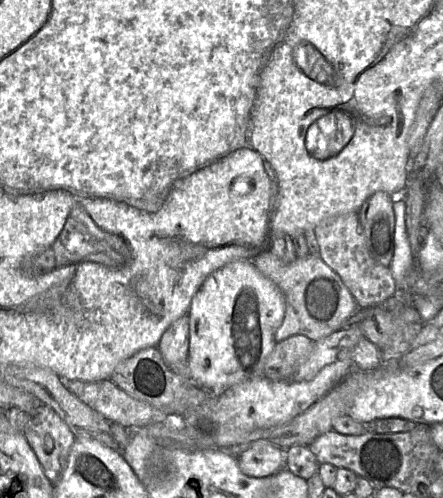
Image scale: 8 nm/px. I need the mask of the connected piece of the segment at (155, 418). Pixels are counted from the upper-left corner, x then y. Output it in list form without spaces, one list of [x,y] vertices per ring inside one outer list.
[[[111,380],[65,381],[67,389],[86,405],[103,415],[110,423],[123,427],[146,427],[163,422],[169,413],[137,400]]]

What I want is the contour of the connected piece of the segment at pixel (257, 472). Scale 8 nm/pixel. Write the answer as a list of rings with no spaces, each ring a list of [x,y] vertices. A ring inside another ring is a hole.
[[[258,440],[242,448],[235,456],[243,474],[261,478],[272,475],[285,467],[286,449],[266,440]]]

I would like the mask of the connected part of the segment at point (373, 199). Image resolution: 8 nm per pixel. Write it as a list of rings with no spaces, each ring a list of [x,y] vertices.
[[[383,191],[375,192],[357,214],[370,256],[388,267],[394,254],[393,197]]]

